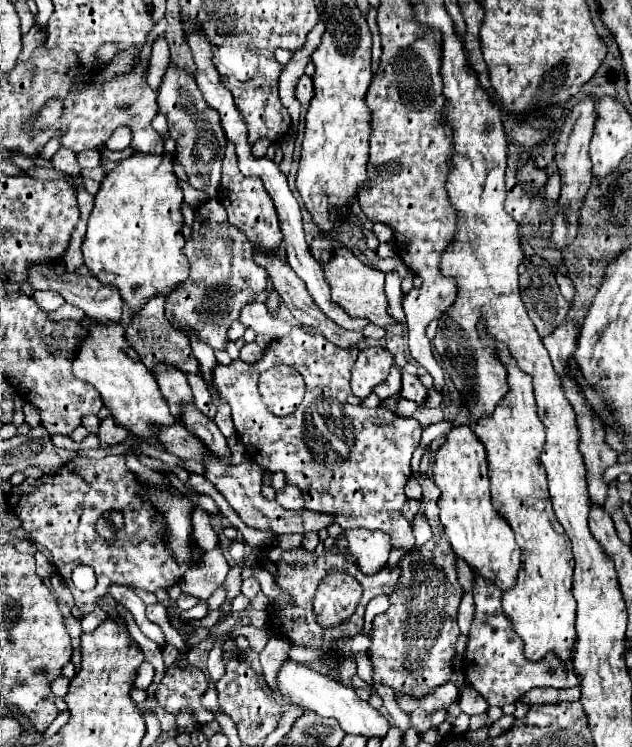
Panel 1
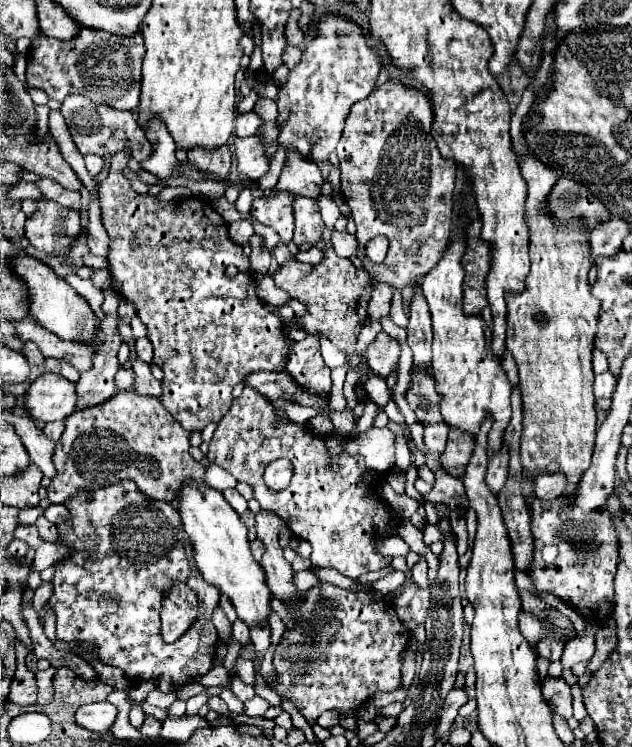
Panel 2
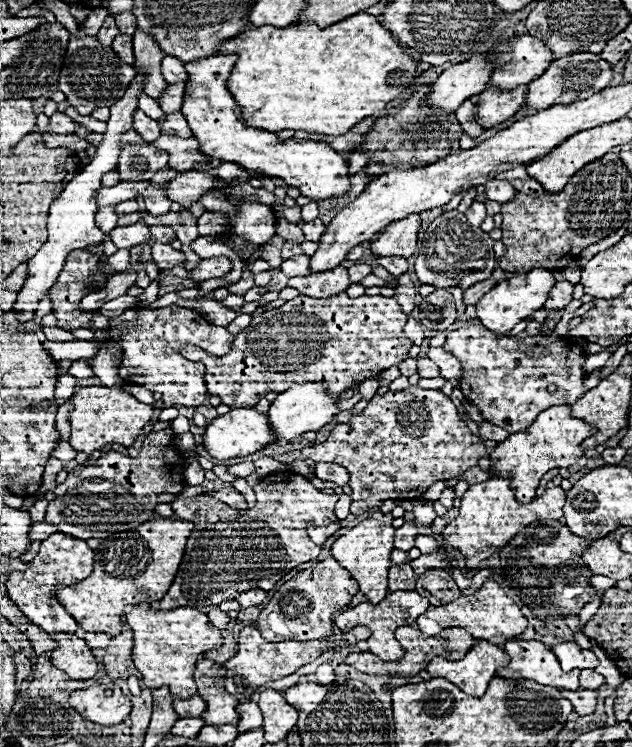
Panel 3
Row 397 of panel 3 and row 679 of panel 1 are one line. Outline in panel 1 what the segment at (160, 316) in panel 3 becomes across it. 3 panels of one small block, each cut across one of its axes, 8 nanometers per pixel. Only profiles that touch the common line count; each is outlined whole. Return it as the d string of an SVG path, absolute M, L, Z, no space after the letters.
M168 668L160 684L156 684L154 696L170 714L178 716L182 708L192 708L194 720L206 726L214 720L214 714L202 706L202 696L208 688L202 670L187 668Z

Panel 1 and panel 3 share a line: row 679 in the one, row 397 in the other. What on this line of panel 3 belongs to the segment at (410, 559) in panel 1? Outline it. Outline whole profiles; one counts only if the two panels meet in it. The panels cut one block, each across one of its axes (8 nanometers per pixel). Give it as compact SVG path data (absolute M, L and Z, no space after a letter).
M410 386L402 392L376 394L360 416L352 416L350 422L338 424L330 432L326 442L304 448L294 462L312 458L314 462L334 462L344 466L350 474L348 486L352 488L350 512L362 514L374 506L380 506L380 492L410 492L410 490L422 492L438 480L458 478L466 470L474 468L478 460L488 454L490 452L482 444L482 438L468 430L450 396L442 394L440 390L424 390L418 386Z

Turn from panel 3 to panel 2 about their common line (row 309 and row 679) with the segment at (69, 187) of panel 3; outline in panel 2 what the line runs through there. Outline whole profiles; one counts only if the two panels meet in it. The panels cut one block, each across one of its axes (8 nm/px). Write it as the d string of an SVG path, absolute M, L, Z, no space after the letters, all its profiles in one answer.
M22 668L16 670L16 676L12 680L12 688L10 688L10 700L14 704L20 706L30 706L36 704L36 696L38 696L38 686L36 686L36 676L34 672Z

